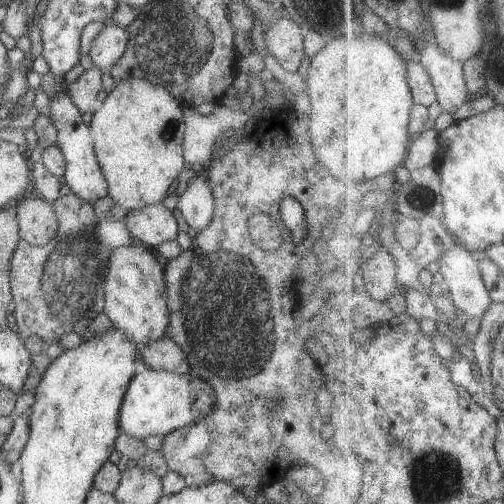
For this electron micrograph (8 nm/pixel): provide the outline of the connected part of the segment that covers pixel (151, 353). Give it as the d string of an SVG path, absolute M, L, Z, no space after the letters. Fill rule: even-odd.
M164 335L139 350L145 366L155 371L170 371L179 375L190 375L192 369L181 348Z

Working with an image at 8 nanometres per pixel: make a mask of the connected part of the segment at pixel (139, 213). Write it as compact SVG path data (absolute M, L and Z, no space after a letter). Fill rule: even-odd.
M161 203L129 211L125 214L124 222L132 238L147 249L174 241L178 233L172 212Z

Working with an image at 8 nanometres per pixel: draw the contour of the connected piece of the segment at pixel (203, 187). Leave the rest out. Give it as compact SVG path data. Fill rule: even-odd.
M195 174L177 187L176 195L176 209L196 234L210 224L214 214L214 199L205 178Z

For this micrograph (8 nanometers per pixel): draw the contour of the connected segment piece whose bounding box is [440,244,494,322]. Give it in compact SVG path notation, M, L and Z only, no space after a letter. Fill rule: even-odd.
M456 244L443 256L442 271L453 294L455 306L469 319L482 319L494 304L494 299L485 286L483 274L479 270L479 261Z

